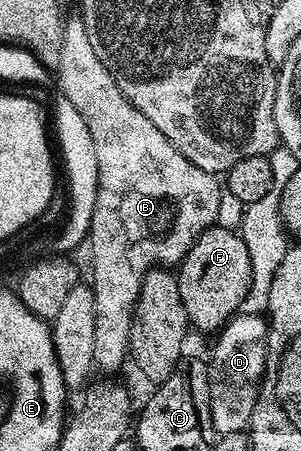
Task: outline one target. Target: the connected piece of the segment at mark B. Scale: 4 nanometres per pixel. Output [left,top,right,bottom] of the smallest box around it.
[55,17,223,372]

